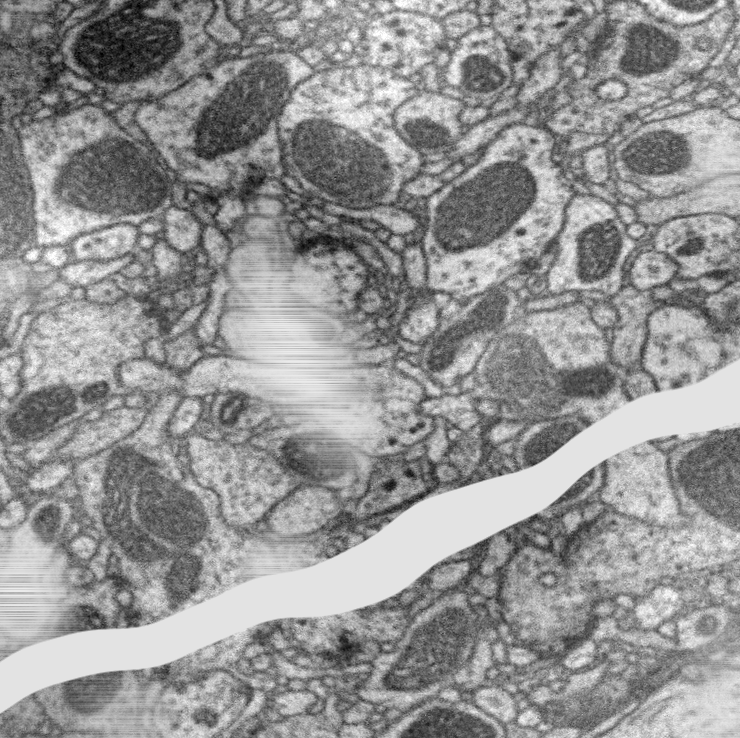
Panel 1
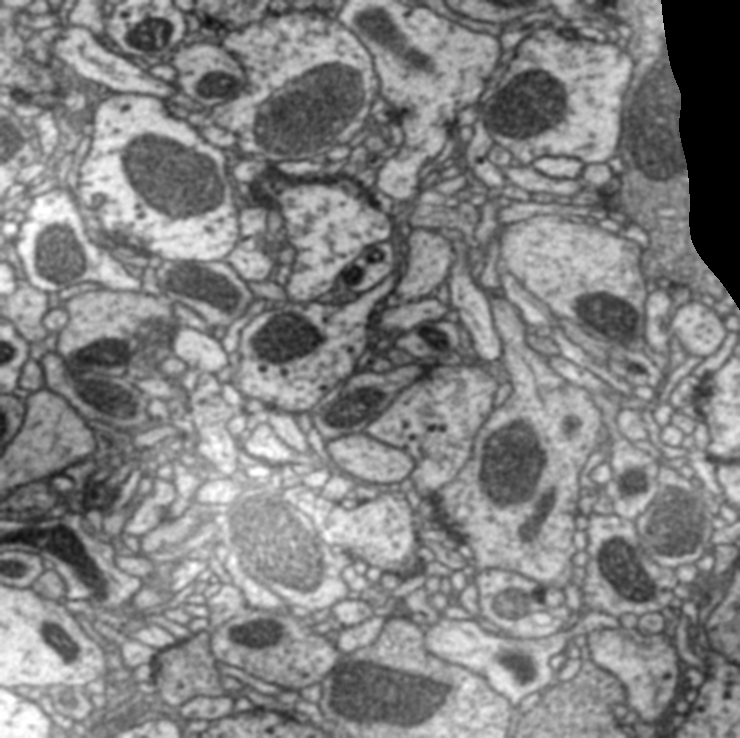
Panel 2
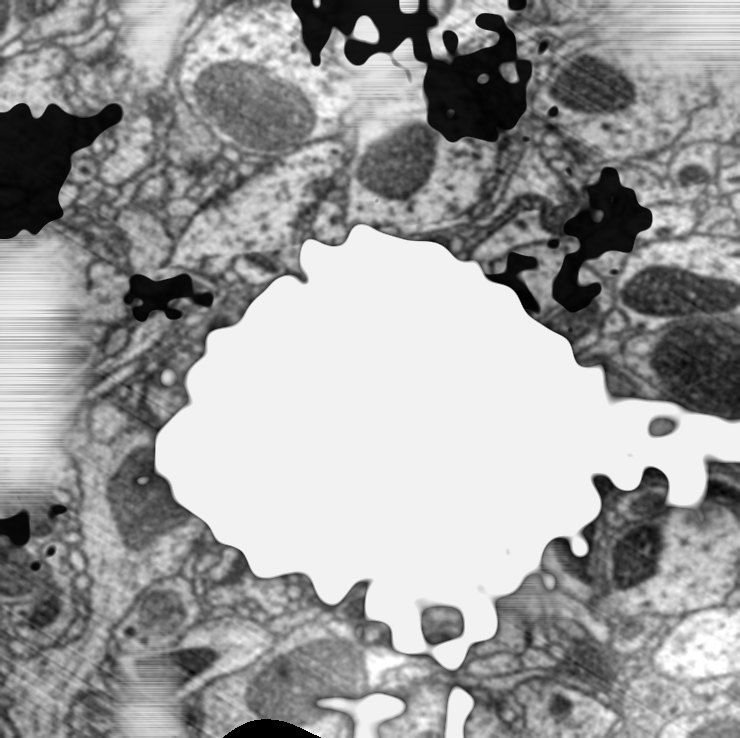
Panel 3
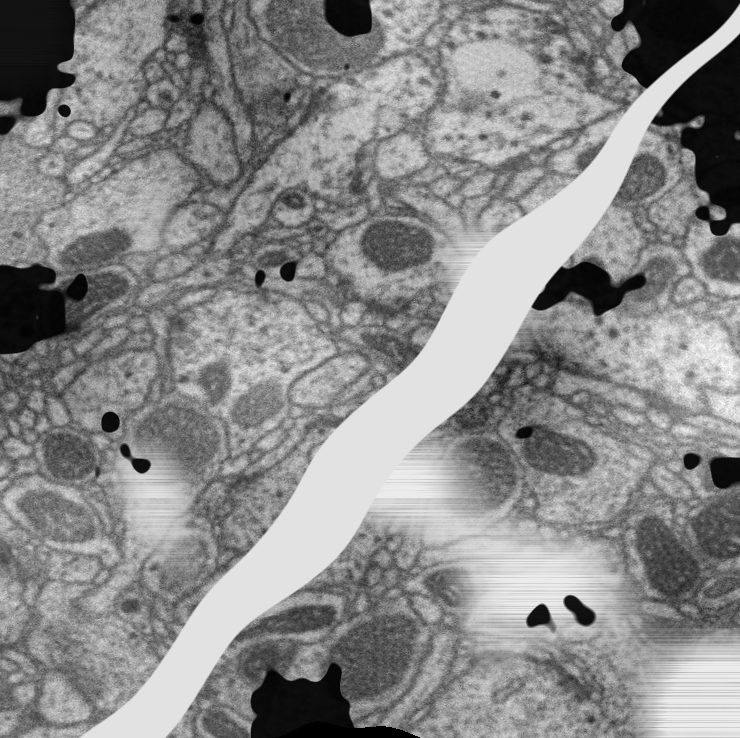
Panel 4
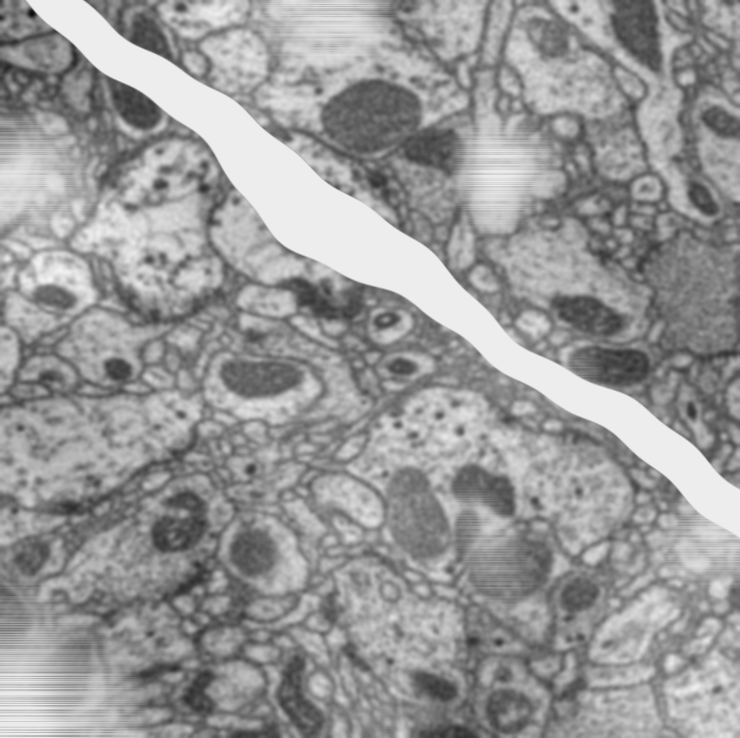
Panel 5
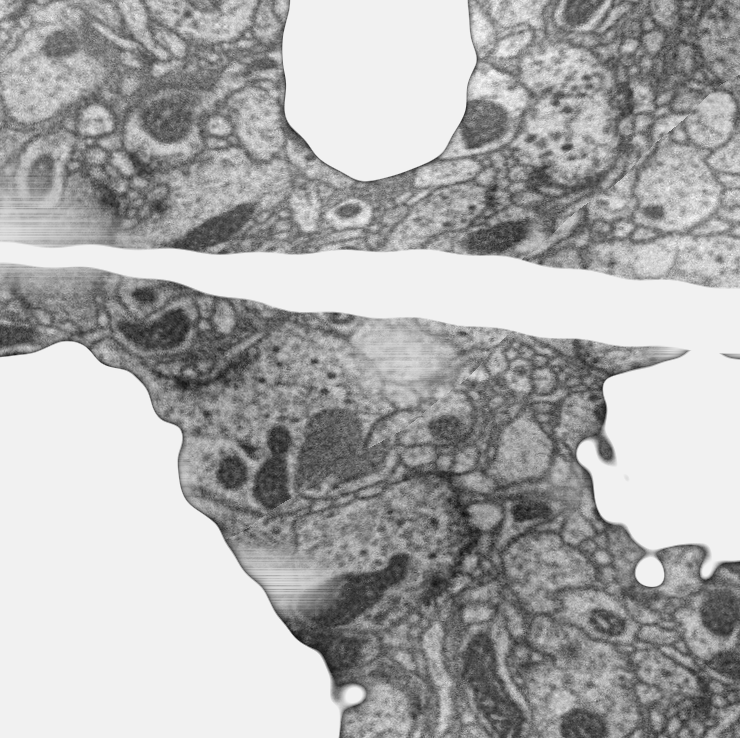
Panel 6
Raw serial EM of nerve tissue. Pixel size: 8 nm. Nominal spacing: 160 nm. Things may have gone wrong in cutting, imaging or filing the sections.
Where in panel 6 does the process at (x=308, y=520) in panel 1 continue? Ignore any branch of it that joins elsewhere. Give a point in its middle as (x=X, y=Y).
(x=440, y=416)

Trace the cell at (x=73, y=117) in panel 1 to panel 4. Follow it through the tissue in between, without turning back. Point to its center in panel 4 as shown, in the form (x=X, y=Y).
(x=105, y=64)

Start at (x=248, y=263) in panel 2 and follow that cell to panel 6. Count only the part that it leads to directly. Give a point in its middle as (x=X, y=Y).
(x=435, y=174)

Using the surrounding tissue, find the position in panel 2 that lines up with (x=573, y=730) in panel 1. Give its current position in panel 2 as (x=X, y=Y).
(x=154, y=646)

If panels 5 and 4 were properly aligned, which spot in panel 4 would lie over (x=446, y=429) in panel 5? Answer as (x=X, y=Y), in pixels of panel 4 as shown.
(x=249, y=321)

